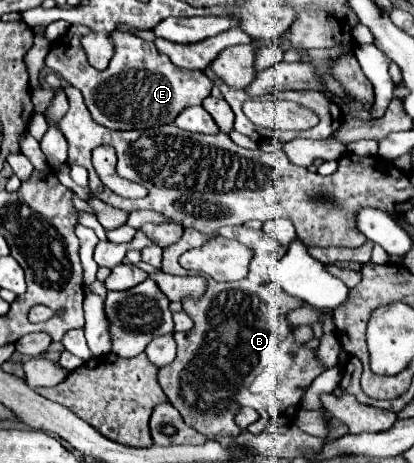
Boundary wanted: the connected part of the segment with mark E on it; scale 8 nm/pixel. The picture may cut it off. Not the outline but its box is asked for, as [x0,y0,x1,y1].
[46,26,214,130]

